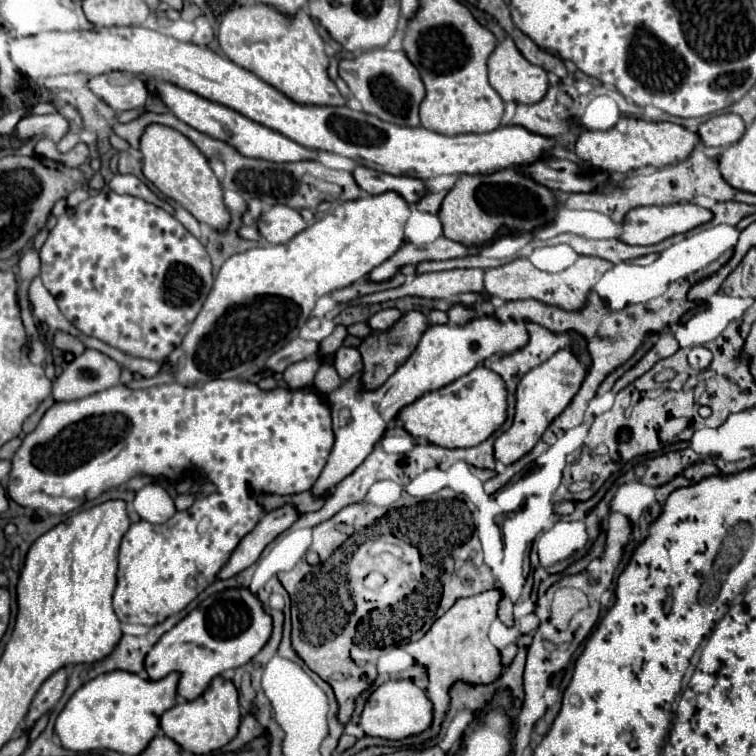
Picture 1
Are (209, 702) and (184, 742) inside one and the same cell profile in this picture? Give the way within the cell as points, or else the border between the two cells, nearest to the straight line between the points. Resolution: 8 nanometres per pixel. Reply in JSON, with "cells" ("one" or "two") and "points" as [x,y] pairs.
{"cells":"one","points":[[198,721]]}

